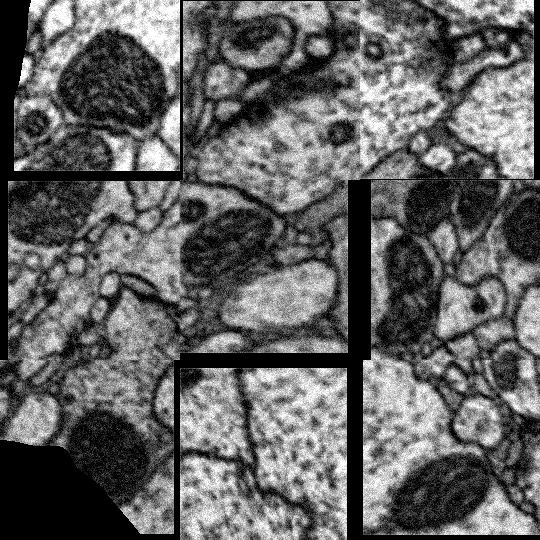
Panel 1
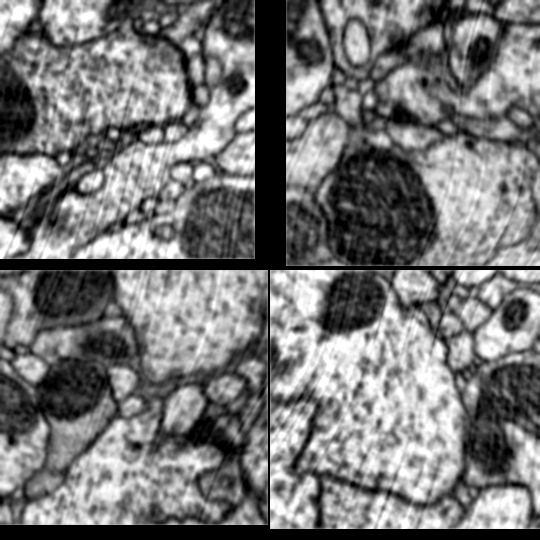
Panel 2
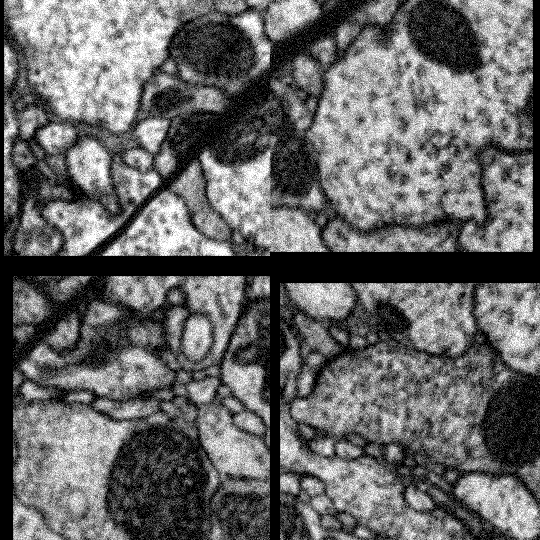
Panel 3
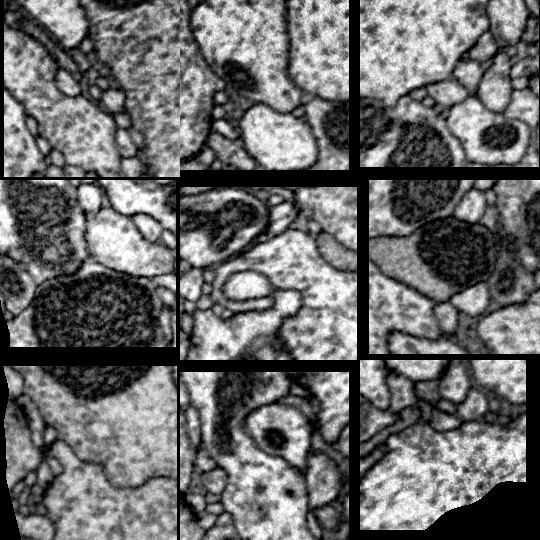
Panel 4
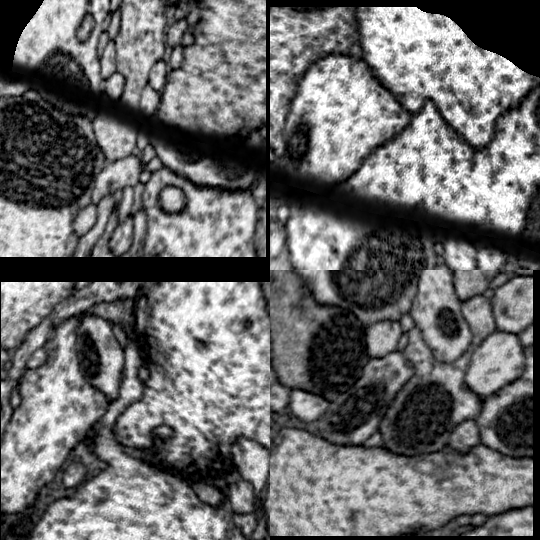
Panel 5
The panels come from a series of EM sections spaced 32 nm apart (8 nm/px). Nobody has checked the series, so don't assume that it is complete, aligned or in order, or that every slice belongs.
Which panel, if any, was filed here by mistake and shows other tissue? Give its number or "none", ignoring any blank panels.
none

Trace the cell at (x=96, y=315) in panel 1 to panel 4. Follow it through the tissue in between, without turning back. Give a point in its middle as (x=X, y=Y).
(x=125, y=147)

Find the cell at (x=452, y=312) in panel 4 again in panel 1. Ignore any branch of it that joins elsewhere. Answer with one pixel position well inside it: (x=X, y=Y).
(x=419, y=143)

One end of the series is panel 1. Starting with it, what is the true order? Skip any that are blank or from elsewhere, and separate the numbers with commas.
1, 5, 2, 3, 4

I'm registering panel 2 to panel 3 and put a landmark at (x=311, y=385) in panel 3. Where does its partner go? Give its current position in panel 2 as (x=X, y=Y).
(x=193, y=70)

